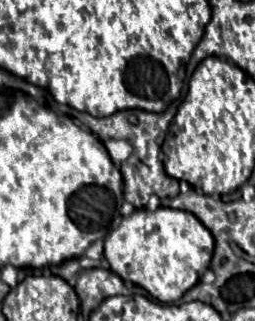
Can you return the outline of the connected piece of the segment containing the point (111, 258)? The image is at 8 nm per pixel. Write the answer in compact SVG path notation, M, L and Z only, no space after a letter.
M140 208L122 218L122 224L104 240L104 258L110 270L122 280L142 286L160 302L176 302L208 270L214 252L210 230L190 212L158 208L154 212Z

